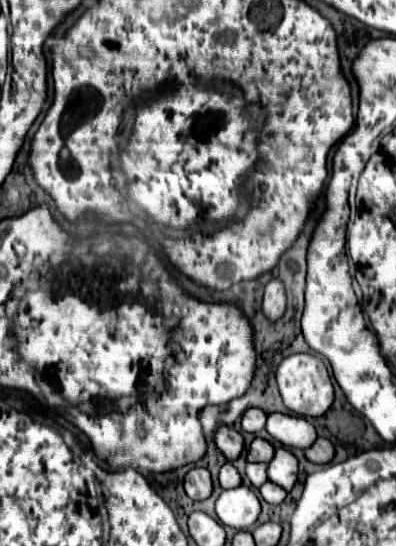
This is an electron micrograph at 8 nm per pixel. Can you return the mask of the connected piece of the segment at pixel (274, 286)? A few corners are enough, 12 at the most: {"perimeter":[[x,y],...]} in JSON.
{"perimeter":[[280,279],[266,285],[262,311],[276,321],[286,311],[286,291]]}

